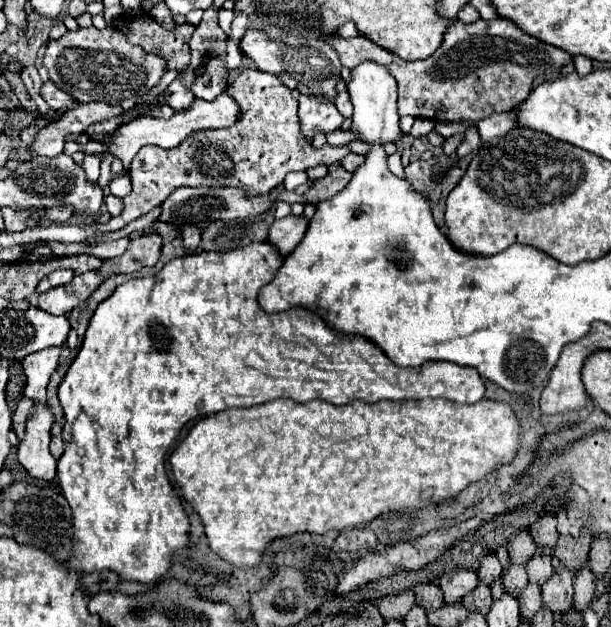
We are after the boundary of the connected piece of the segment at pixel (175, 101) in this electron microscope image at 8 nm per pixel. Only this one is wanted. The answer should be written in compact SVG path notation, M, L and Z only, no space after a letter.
M178 77L178 79L172 81L172 85L164 91L164 95L160 97L160 103L162 103L162 99L164 99L164 103L170 105L172 109L186 109L186 107L190 107L190 103L194 101L194 95L192 95L190 89L184 85L184 79Z

